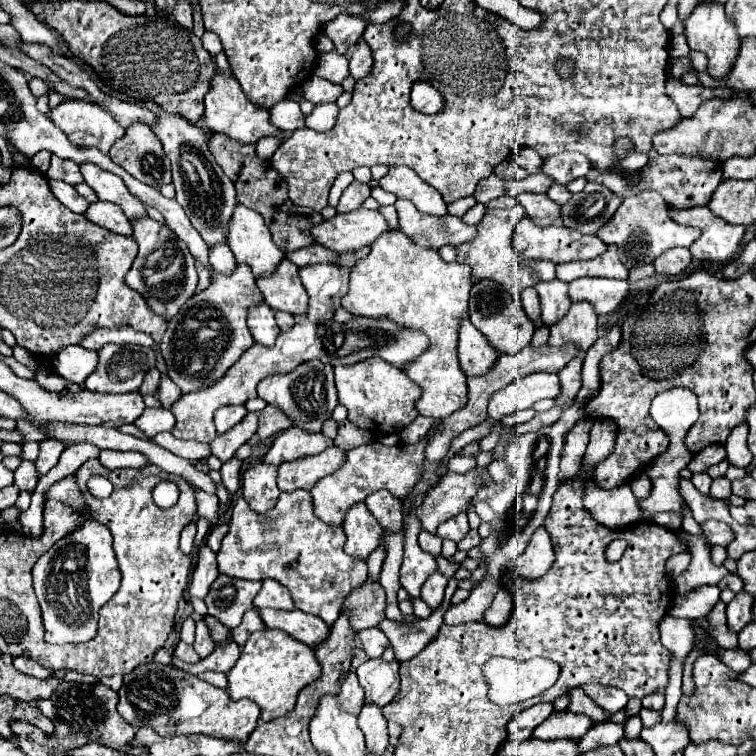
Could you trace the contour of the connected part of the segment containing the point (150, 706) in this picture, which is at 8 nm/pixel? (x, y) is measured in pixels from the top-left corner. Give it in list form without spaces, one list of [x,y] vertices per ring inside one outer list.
[[[148,662],[134,668],[124,676],[124,684],[118,690],[118,714],[134,728],[150,726],[160,736],[182,736],[182,734],[204,734],[224,740],[236,740],[242,746],[256,728],[260,710],[252,700],[230,700],[228,694],[200,678],[168,664]]]

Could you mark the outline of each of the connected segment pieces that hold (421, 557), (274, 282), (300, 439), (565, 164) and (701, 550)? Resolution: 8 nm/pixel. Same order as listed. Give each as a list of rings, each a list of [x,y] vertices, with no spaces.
[[[422,494],[414,498],[412,502],[412,510],[406,522],[406,542],[404,542],[404,562],[400,568],[400,584],[402,588],[406,588],[410,592],[412,598],[420,596],[420,588],[426,582],[426,578],[436,570],[436,560],[434,556],[426,554],[420,546],[418,546],[418,532],[422,530],[418,518],[414,516],[414,508],[422,502]]]
[[[284,258],[270,276],[260,276],[256,284],[270,308],[290,314],[306,312],[308,294],[298,278],[298,268],[288,258]]]
[[[290,426],[288,430],[278,434],[272,448],[264,456],[264,460],[268,464],[280,466],[282,462],[288,462],[288,460],[298,460],[302,456],[320,454],[322,450],[330,448],[332,444],[334,442],[330,438],[326,438],[324,434],[310,434],[310,432],[298,430],[296,426]]]
[[[560,152],[552,158],[546,158],[540,166],[540,172],[550,176],[556,184],[570,184],[572,180],[586,176],[590,170],[590,162],[586,156],[578,152]]]
[[[688,536],[686,544],[690,548],[692,562],[690,568],[674,580],[674,590],[678,594],[688,594],[700,586],[714,586],[728,574],[726,568],[718,568],[710,562],[710,548],[706,542],[696,536]]]

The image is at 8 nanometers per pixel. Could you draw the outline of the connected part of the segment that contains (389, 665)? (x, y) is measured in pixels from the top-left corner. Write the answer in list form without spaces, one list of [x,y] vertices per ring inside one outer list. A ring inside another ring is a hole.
[[[374,658],[362,664],[358,670],[360,686],[364,688],[364,702],[384,708],[392,702],[400,688],[398,662],[386,662],[384,658]]]

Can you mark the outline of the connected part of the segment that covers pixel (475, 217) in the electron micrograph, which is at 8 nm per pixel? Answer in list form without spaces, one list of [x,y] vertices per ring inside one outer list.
[[[476,204],[474,208],[470,208],[470,210],[462,216],[462,220],[468,222],[468,224],[478,224],[478,222],[482,220],[482,216],[486,214],[486,210],[488,210],[486,204]]]

